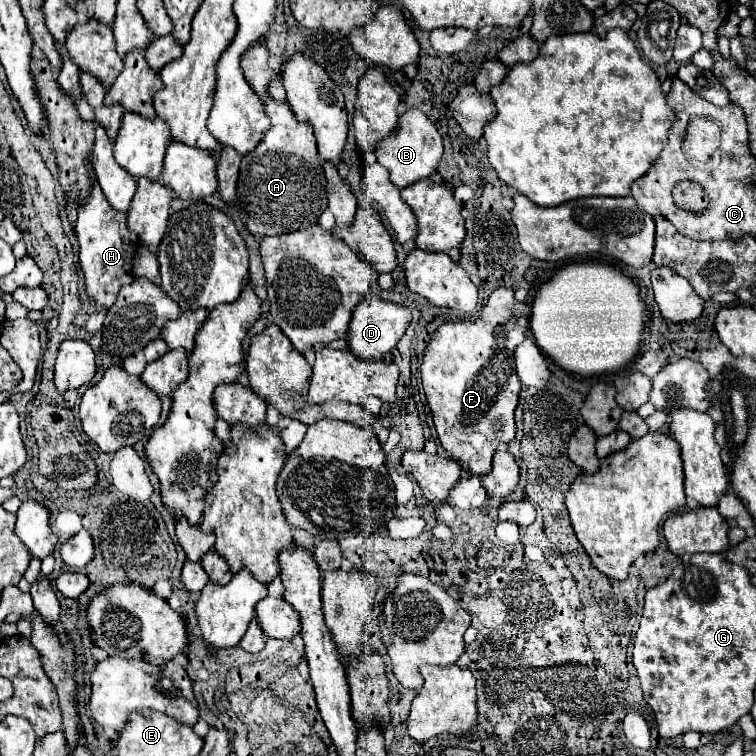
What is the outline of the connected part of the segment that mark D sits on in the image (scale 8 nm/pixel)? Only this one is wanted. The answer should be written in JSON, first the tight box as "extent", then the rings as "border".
{"extent":[348,295,412,361],"border":[[[368,295],[352,313],[352,321],[348,327],[348,347],[352,353],[356,353],[364,359],[378,361],[384,357],[384,353],[388,353],[400,341],[400,337],[408,329],[410,321],[412,321],[410,307]]]}

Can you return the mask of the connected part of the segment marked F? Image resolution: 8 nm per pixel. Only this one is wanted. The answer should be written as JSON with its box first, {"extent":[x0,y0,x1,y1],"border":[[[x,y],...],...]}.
{"extent":[420,287,528,475],"border":[[[500,287],[492,291],[478,319],[440,325],[424,349],[420,373],[438,439],[458,463],[468,465],[470,475],[490,473],[498,445],[516,435],[514,409],[522,383],[514,369],[514,349],[528,335],[528,317],[528,305],[518,303],[514,291]]]}

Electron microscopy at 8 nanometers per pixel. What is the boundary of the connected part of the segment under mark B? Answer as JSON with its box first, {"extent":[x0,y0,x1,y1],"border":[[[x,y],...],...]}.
{"extent":[376,109,444,189],"border":[[[408,109],[398,117],[398,125],[394,127],[394,133],[390,133],[390,137],[386,137],[386,141],[378,143],[376,159],[380,165],[384,165],[390,171],[390,181],[398,189],[404,189],[404,187],[416,183],[418,179],[430,177],[436,171],[438,161],[444,153],[442,141],[444,139],[440,135],[440,131],[436,129],[436,125],[420,109]]]}

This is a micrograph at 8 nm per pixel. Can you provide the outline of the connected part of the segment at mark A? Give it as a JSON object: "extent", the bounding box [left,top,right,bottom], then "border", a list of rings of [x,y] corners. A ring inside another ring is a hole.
{"extent":[236,97,328,239],"border":[[[266,97],[264,107],[272,125],[258,147],[244,155],[236,193],[236,203],[246,229],[260,239],[308,229],[308,225],[318,223],[318,217],[328,207],[326,177],[322,163],[318,161],[310,125],[306,125],[306,121],[298,121],[288,103],[276,103],[272,97]]]}

